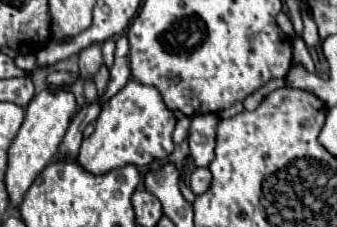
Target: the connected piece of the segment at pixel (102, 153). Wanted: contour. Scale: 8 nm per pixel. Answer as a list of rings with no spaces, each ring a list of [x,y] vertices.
[[[128,80],[128,84],[106,102],[96,120],[96,130],[82,142],[76,162],[90,174],[106,174],[126,164],[146,166],[172,154],[174,126],[176,118],[166,108],[166,104],[162,104],[162,96],[158,96],[158,90]]]

